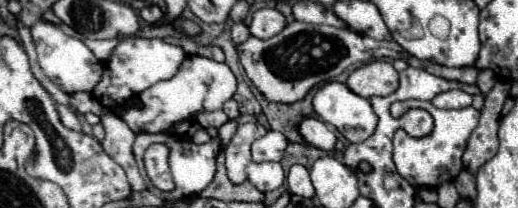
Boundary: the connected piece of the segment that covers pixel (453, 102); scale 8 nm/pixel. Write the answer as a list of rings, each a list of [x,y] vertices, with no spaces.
[[[454,89],[436,95],[436,99],[432,99],[432,105],[438,109],[462,109],[472,105],[472,95],[468,95],[462,89]]]

